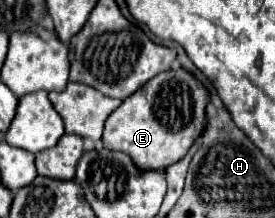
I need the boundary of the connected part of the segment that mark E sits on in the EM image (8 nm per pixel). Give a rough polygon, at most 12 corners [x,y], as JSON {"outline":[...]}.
{"outline":[[166,70],[108,116],[104,148],[140,170],[178,162],[202,134],[208,92]]}

